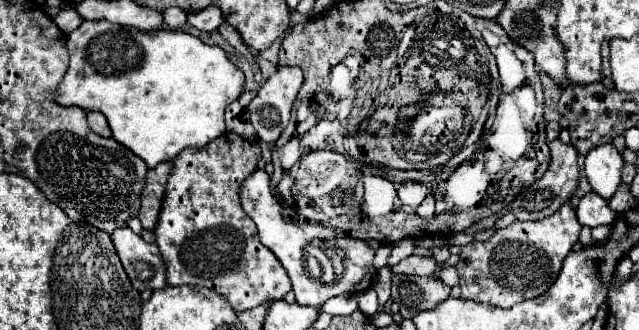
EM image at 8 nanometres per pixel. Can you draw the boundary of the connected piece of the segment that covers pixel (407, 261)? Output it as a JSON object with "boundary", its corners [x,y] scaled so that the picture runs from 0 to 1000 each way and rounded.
{"boundary":[[[638,776],[626,788],[620,806],[613,806],[613,836],[620,830],[651,830],[651,836],[673,836],[682,818],[682,788],[667,776]]]}

